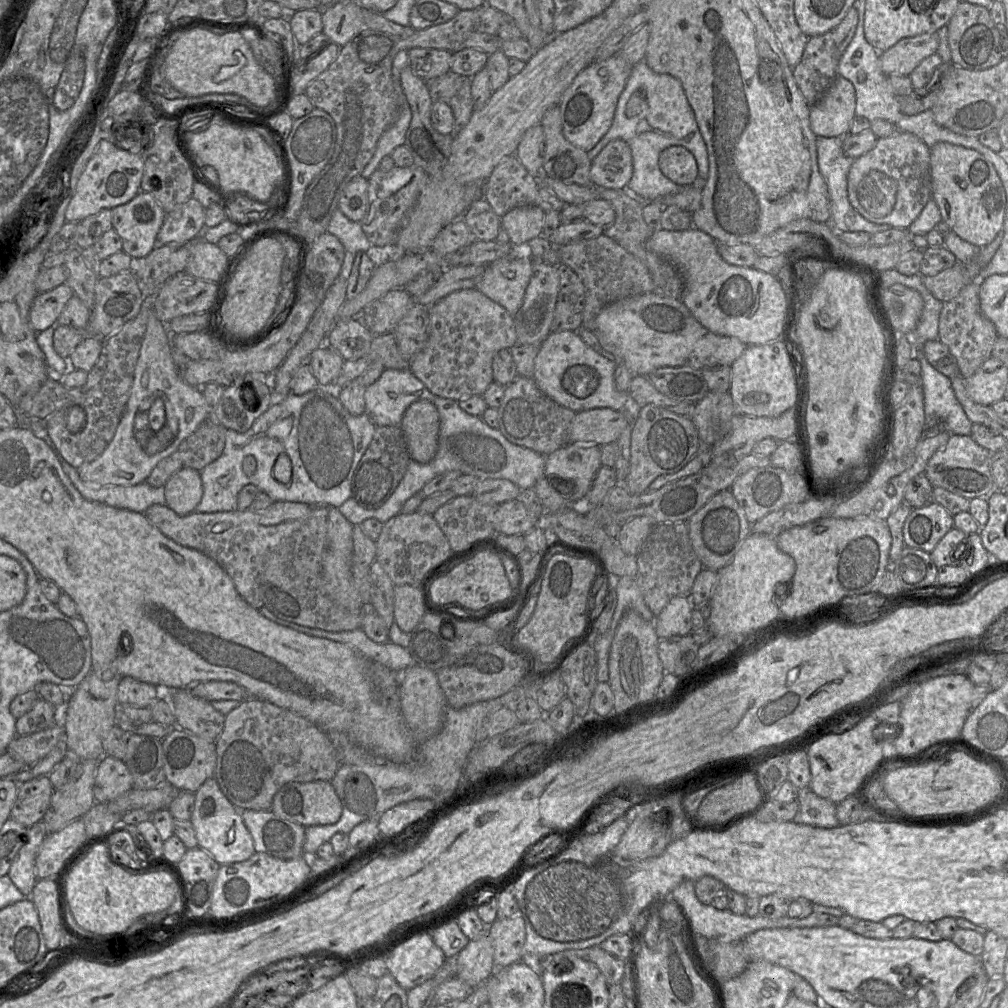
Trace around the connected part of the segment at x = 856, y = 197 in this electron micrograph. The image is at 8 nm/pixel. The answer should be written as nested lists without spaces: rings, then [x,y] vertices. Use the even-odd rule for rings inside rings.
[[[904,131],[878,138],[870,151],[853,161],[847,176],[847,194],[851,206],[866,220],[908,229],[932,198],[930,148]]]

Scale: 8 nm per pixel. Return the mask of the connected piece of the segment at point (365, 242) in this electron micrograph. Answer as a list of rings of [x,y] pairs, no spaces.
[[[339,208],[333,212],[327,231],[336,236],[349,253],[367,252],[372,246],[360,223],[349,220]]]

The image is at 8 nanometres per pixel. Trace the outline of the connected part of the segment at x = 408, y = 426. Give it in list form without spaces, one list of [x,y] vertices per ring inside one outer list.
[[[428,400],[413,402],[405,411],[401,429],[411,459],[429,463],[438,449],[440,418],[437,408]]]

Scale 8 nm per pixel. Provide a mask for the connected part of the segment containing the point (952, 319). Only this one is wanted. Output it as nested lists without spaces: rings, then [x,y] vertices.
[[[971,279],[957,296],[943,303],[939,317],[938,339],[948,347],[956,359],[959,373],[964,379],[972,376],[992,356],[994,343],[998,337],[994,324],[981,311],[981,282],[979,279]]]

